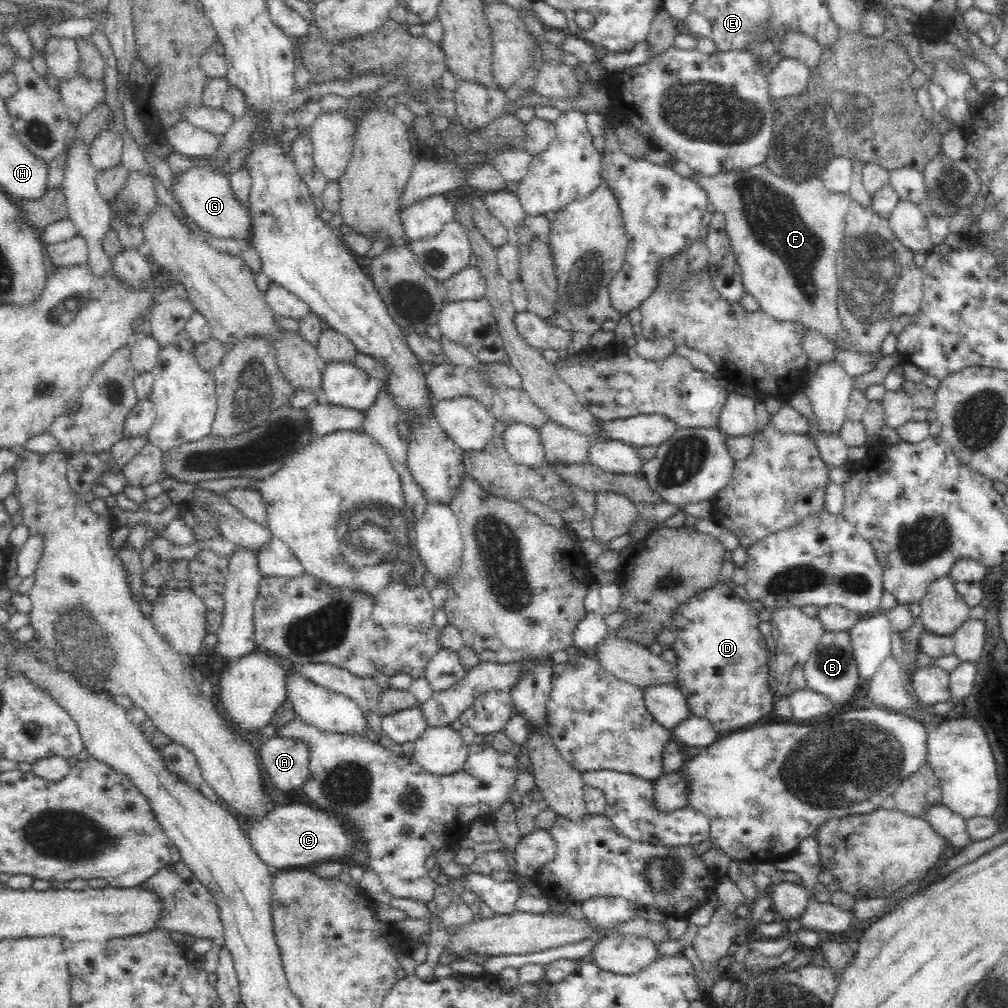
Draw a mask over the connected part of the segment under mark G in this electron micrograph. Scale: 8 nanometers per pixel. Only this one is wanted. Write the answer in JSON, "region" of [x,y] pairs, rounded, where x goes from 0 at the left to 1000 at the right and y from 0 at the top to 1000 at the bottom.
{"region":[[[192,165],[179,175],[173,175],[171,194],[200,228],[214,236],[244,237],[248,239],[249,218],[246,207],[233,197],[226,175],[211,171],[203,165]]]}

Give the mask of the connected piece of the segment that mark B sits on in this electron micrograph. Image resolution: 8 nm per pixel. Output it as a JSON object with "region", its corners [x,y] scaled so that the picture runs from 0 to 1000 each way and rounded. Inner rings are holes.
{"region":[[[819,626],[810,644],[804,649],[802,657],[797,661],[800,681],[816,688],[825,698],[841,696],[853,678],[851,661],[848,657],[841,626]]]}

